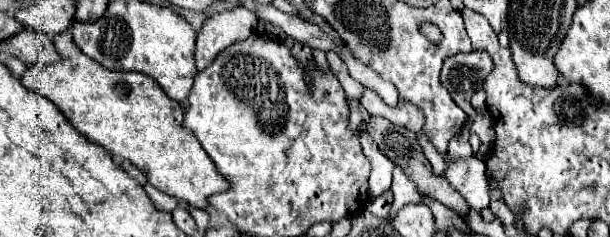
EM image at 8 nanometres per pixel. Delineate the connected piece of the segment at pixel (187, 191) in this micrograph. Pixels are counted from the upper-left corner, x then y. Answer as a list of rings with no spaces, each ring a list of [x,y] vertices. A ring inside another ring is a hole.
[[[68,32],[56,36],[56,50],[60,52],[60,62],[48,66],[34,64],[26,68],[20,82],[24,88],[54,102],[84,138],[106,148],[114,158],[132,162],[146,174],[152,186],[190,206],[206,208],[212,194],[228,190],[230,184],[216,172],[200,142],[182,128],[182,106],[164,96],[152,78],[102,68],[78,50]]]

